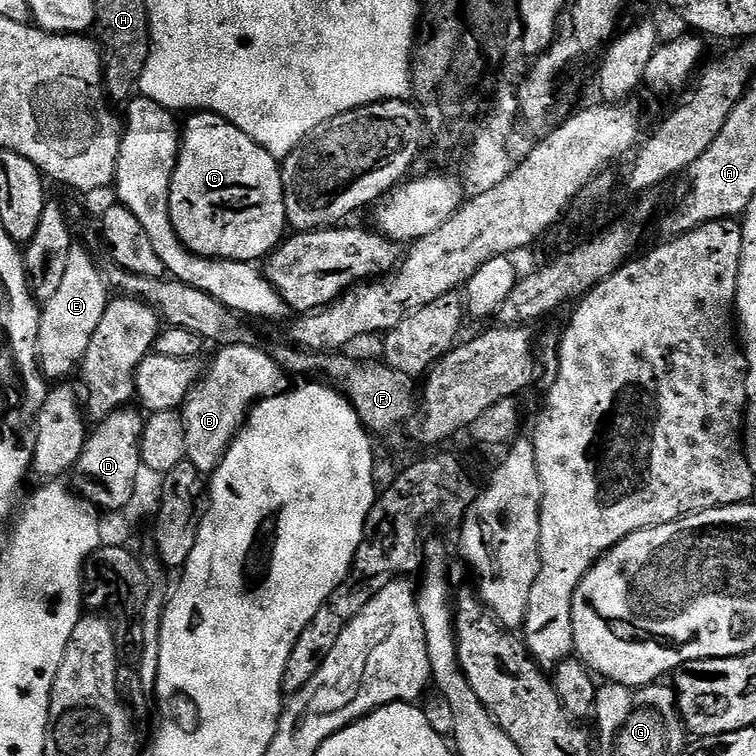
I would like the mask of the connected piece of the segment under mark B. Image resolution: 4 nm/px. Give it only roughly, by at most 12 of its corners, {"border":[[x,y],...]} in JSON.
{"border":[[230,344],[182,405],[187,463],[211,474],[285,387],[271,351]]}

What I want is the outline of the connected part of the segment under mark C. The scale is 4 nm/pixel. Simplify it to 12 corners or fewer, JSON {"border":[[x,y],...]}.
{"border":[[216,112],[182,124],[170,222],[260,262],[286,236],[282,164]]}

